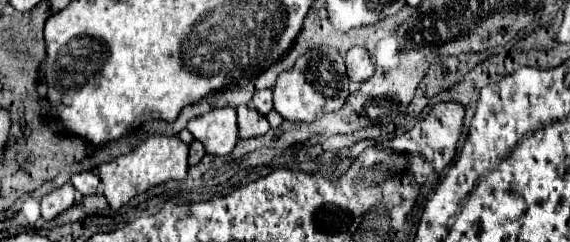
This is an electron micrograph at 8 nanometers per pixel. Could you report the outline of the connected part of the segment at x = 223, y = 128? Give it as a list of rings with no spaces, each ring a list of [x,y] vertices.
[[[231,107],[213,109],[201,117],[189,121],[187,129],[203,143],[209,155],[227,155],[235,149],[237,135],[237,113]]]

